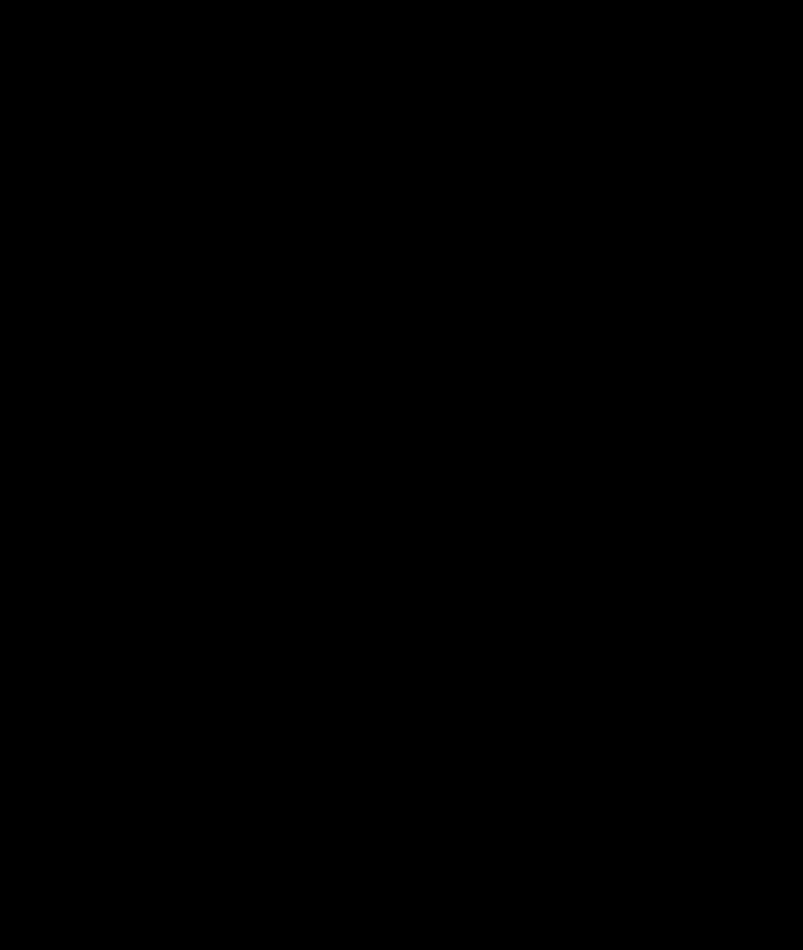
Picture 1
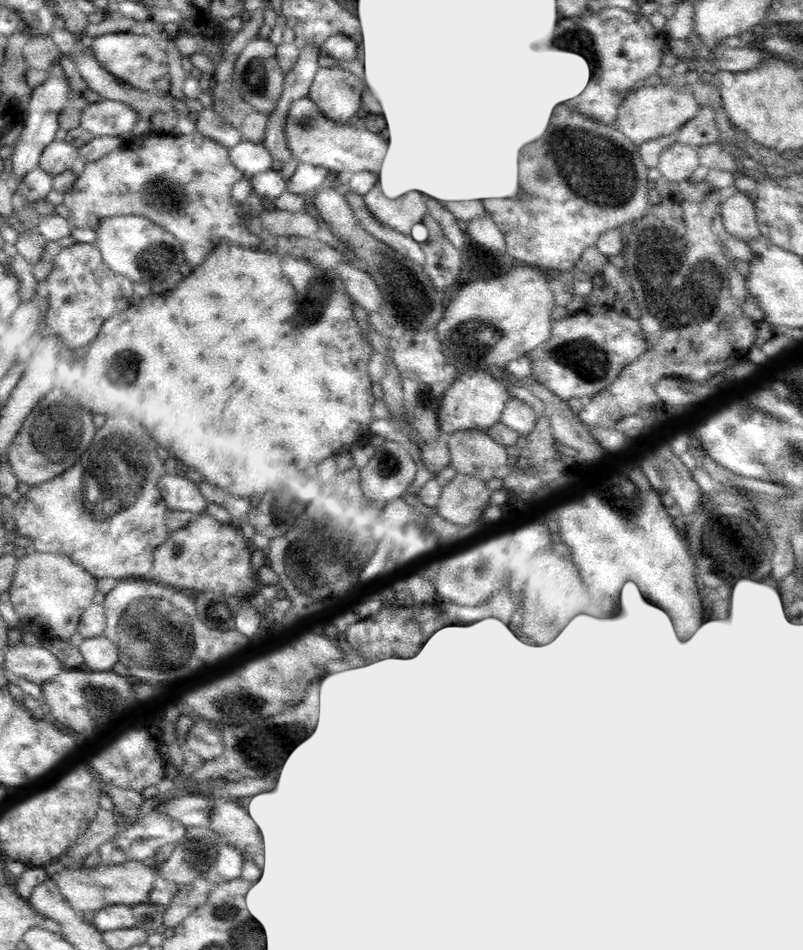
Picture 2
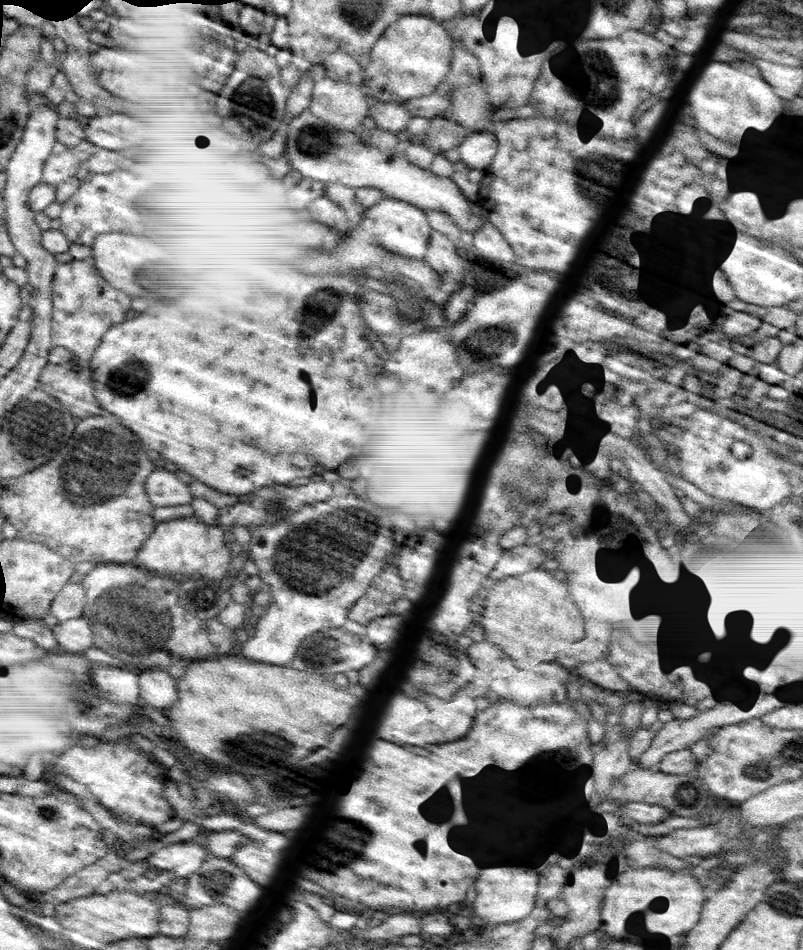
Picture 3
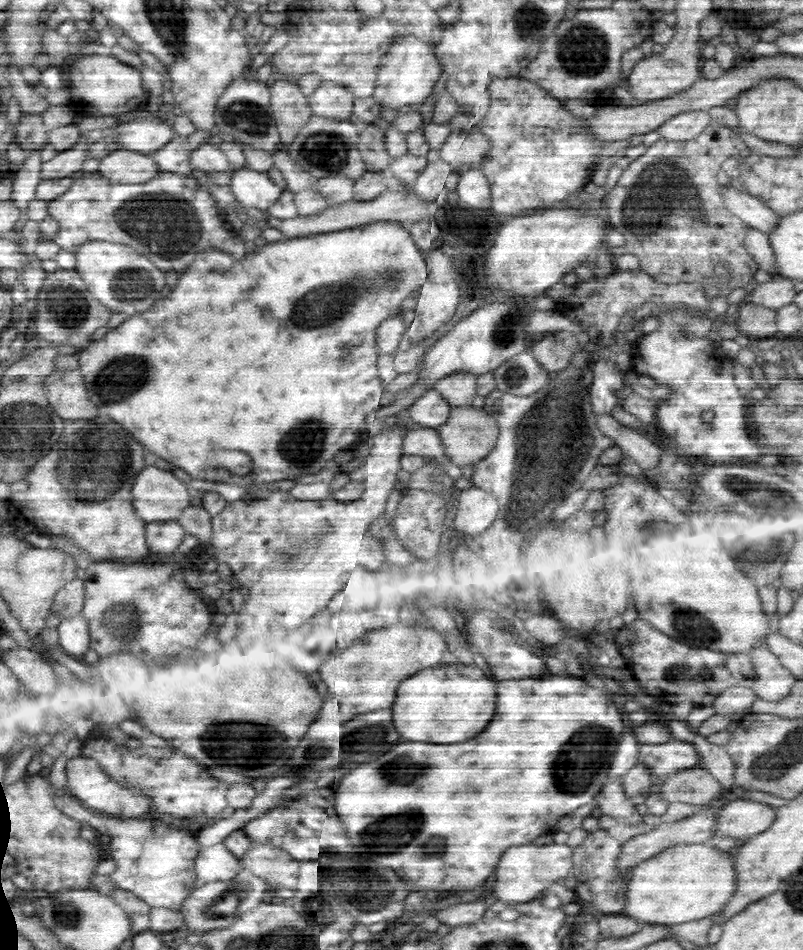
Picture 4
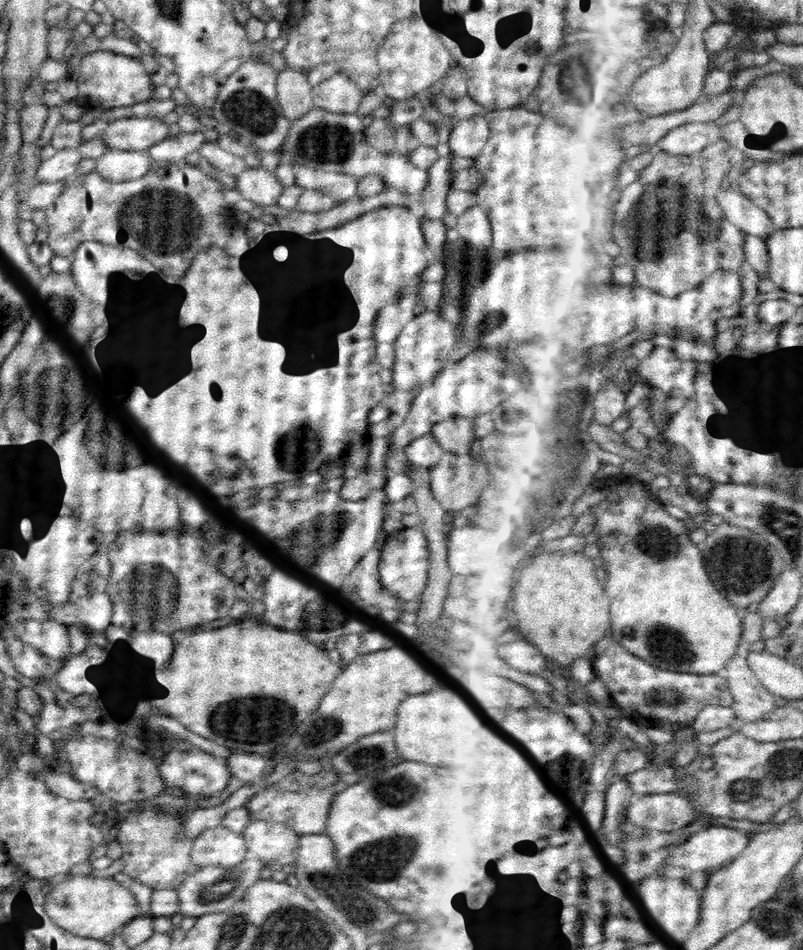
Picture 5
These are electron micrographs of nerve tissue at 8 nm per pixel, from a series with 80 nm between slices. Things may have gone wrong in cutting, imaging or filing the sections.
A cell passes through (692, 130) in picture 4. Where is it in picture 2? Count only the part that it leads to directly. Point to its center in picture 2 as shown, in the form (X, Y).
(676, 162)

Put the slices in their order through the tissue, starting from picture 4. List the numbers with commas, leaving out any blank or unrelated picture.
4, 5, 3, 2

